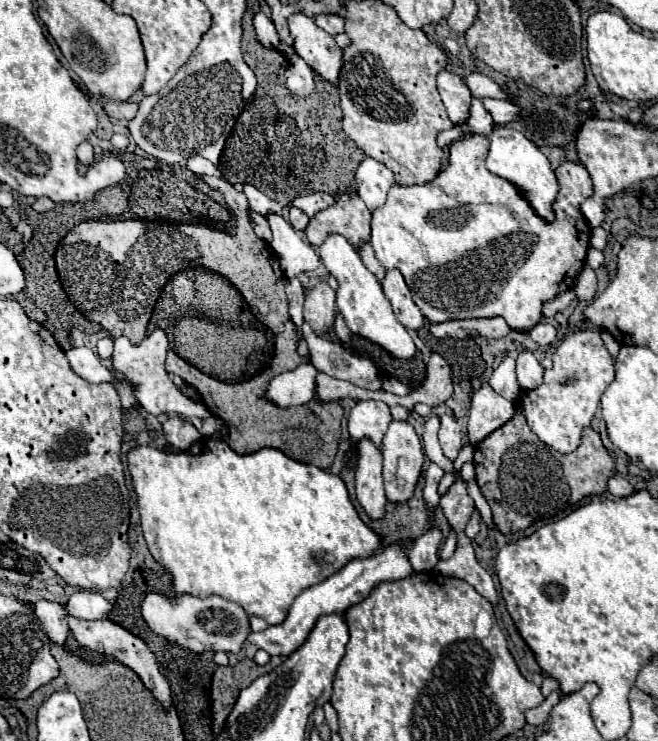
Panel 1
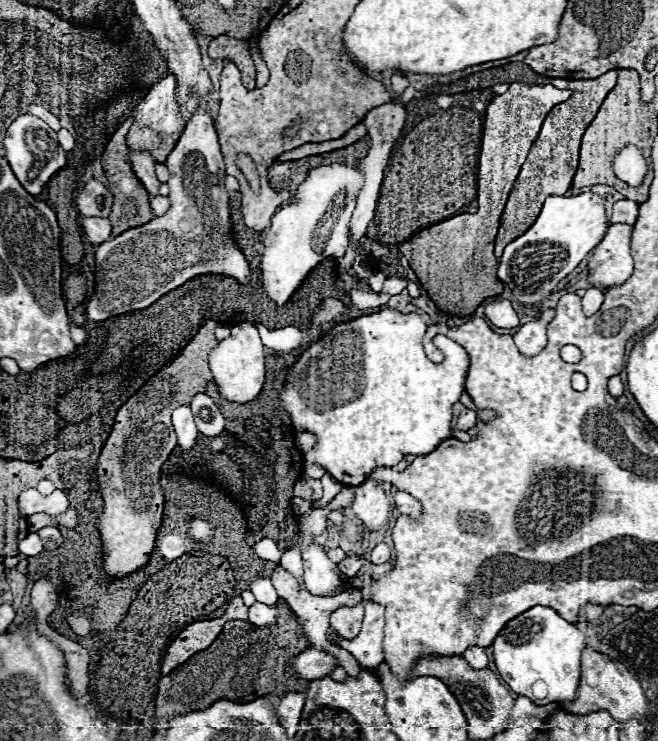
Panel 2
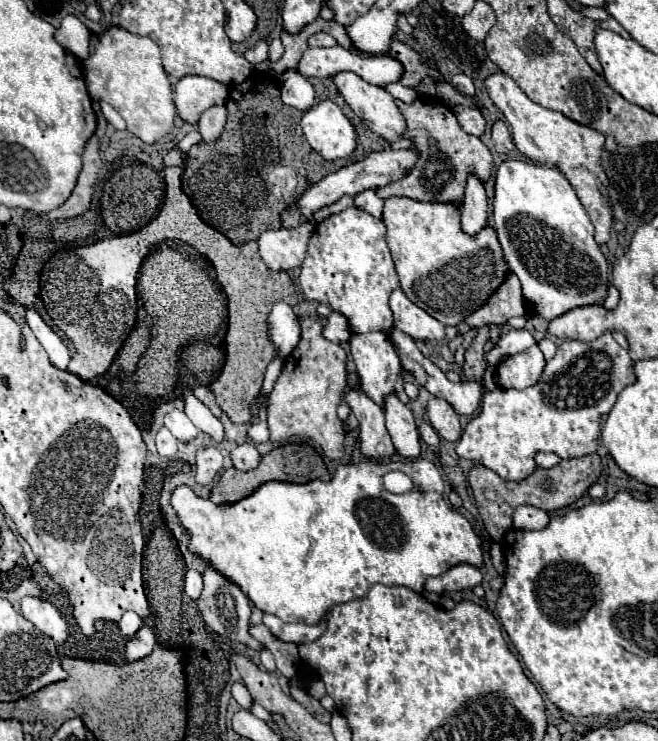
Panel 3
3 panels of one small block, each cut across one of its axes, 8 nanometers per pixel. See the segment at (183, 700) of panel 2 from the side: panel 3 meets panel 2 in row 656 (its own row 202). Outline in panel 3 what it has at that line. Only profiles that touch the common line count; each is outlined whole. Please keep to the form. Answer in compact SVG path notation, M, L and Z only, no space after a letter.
M254 74L250 80L230 88L230 94L226 100L228 120L226 120L224 132L220 134L220 138L216 138L210 144L200 142L190 148L188 160L184 164L184 174L182 174L182 190L190 198L198 216L208 226L212 226L214 230L230 238L232 244L246 244L250 240L256 240L264 230L278 230L280 212L298 200L298 198L292 198L292 200L278 202L268 196L264 178L270 166L284 164L296 170L296 174L300 176L300 192L304 192L324 176L354 162L358 156L388 148L386 140L382 140L380 136L372 134L362 126L360 118L356 118L356 114L344 102L334 82L332 84L330 82L332 82L330 78L322 80L324 84L322 92L328 98L336 98L342 112L346 112L350 122L358 128L358 150L350 158L336 160L336 162L326 162L318 154L314 158L314 150L306 144L304 134L300 132L302 110L282 104L280 88L276 80L264 74Z

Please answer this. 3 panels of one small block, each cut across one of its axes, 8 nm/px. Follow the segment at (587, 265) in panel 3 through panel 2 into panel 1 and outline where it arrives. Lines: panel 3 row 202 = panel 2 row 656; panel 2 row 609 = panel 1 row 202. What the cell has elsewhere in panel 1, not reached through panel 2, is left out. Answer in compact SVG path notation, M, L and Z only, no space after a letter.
M508 126L494 128L492 134L488 136L488 140L490 140L490 150L486 156L486 168L490 172L518 184L526 192L526 198L530 200L536 214L540 214L546 220L554 220L552 202L558 192L558 182L556 182L554 170L550 168L548 158L526 136L522 136L518 130L512 130Z

